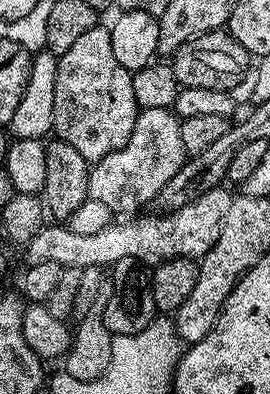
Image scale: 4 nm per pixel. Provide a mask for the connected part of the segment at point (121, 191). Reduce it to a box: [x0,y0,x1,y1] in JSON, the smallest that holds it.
[88,108,187,213]

